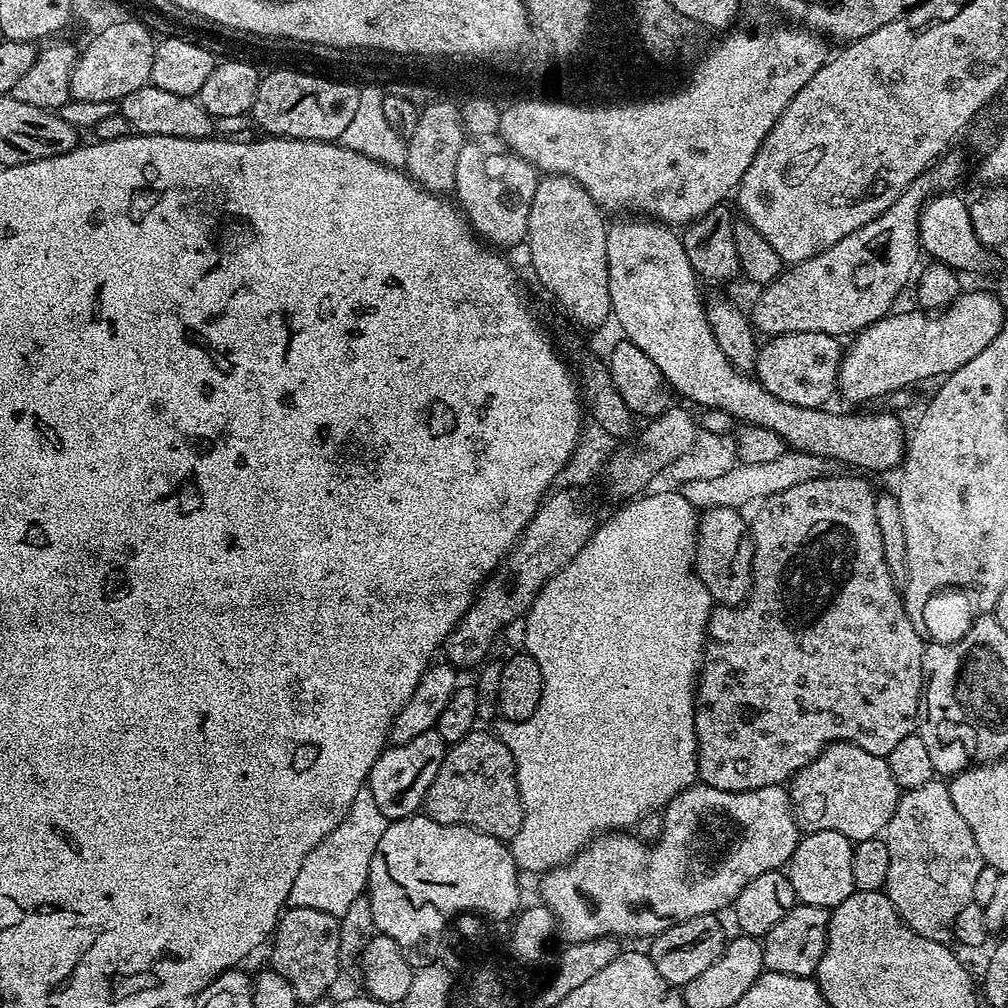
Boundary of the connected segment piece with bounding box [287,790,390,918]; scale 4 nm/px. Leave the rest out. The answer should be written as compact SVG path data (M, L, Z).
M367 790L360 791L354 798L350 810L342 818L342 822L338 822L338 826L334 826L334 830L330 830L330 834L326 834L326 838L322 838L322 842L318 842L318 846L314 846L310 854L306 854L306 862L302 862L298 870L298 878L294 878L294 886L290 886L287 907L322 910L337 918L343 916L350 904L363 895L368 887L370 858L374 858L374 850L378 850L378 842L382 839L382 834L387 830L389 823L382 810L378 810L378 802L374 802L374 794Z

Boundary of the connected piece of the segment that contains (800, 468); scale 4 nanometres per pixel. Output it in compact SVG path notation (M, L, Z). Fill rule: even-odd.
M788 450L774 462L761 462L748 465L737 463L726 474L718 478L698 481L694 484L696 490L695 499L700 499L699 507L707 510L709 508L734 508L743 509L743 504L755 505L763 502L769 496L778 494L782 490L790 490L790 486L798 486L798 482L810 482L823 476L831 476L837 471L838 464L835 460L827 460L824 456L815 456L809 452L798 452Z

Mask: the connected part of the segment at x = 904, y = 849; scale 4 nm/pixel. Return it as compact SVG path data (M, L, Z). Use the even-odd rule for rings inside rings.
M934 778L926 782L926 786L904 792L882 838L886 842L886 850L890 850L890 871L886 873L883 891L890 898L894 910L904 919L906 926L922 934L922 938L948 944L953 939L952 931L958 913L962 911L962 906L972 903L974 882L978 873L986 867L970 826L966 826L962 814L958 814L958 809L954 807L948 784L943 779Z

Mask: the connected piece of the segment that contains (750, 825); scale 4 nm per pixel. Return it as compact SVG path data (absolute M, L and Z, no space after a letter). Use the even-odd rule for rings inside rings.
M697 782L691 788L682 790L662 809L664 815L664 833L660 836L657 844L643 844L636 836L628 836L624 830L609 830L599 836L593 836L588 845L583 848L577 856L573 856L567 864L561 864L558 868L552 868L549 872L543 873L539 877L540 880L540 896L544 907L551 910L554 917L555 927L565 937L567 943L578 944L593 940L594 938L602 938L603 936L614 936L617 938L625 938L624 936L645 936L651 938L664 932L670 926L674 926L678 922L686 922L686 918L698 918L699 916L711 916L713 914L723 913L723 908L735 905L738 894L742 894L742 890L750 882L754 882L754 878L758 878L758 874L766 874L767 872L775 872L783 869L787 865L788 859L794 854L796 843L800 841L802 832L796 823L795 816L792 815L792 798L787 787L775 784L774 786L762 786L762 790L746 790L745 792L731 792L730 790L718 790L714 786L703 782Z

